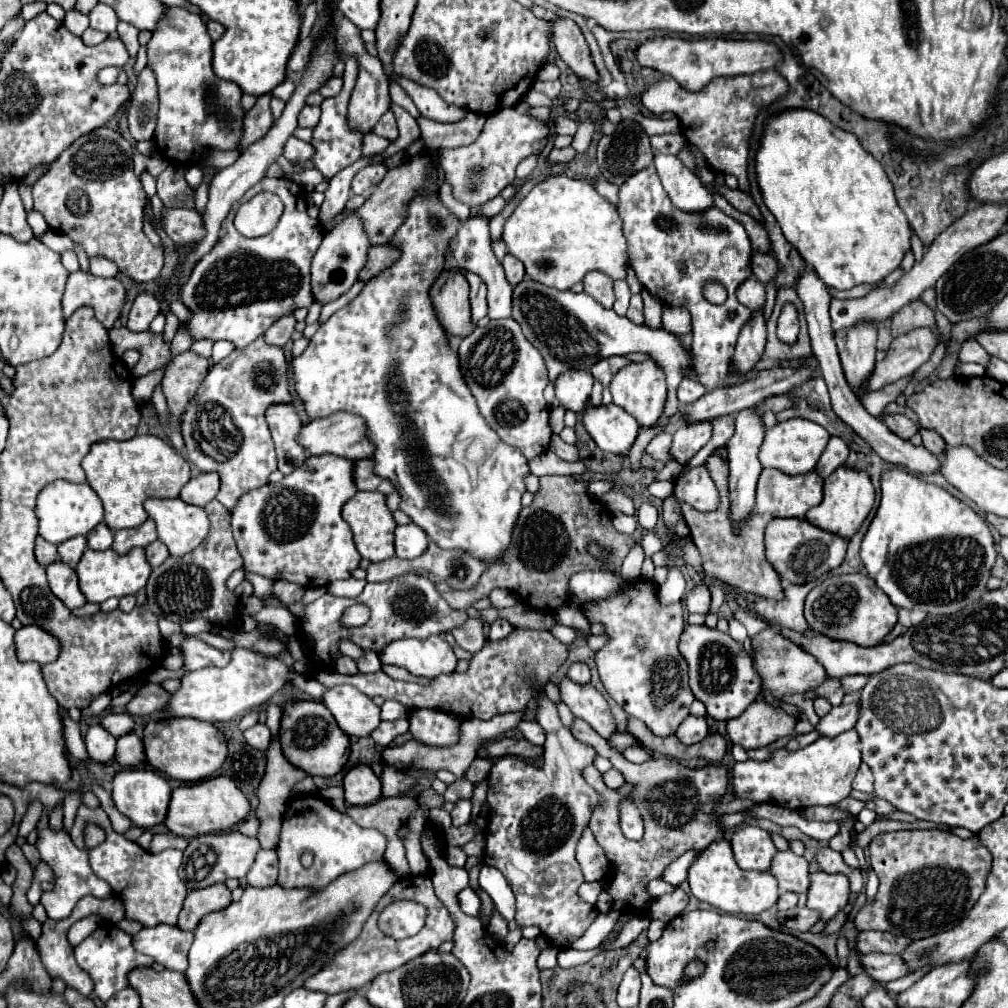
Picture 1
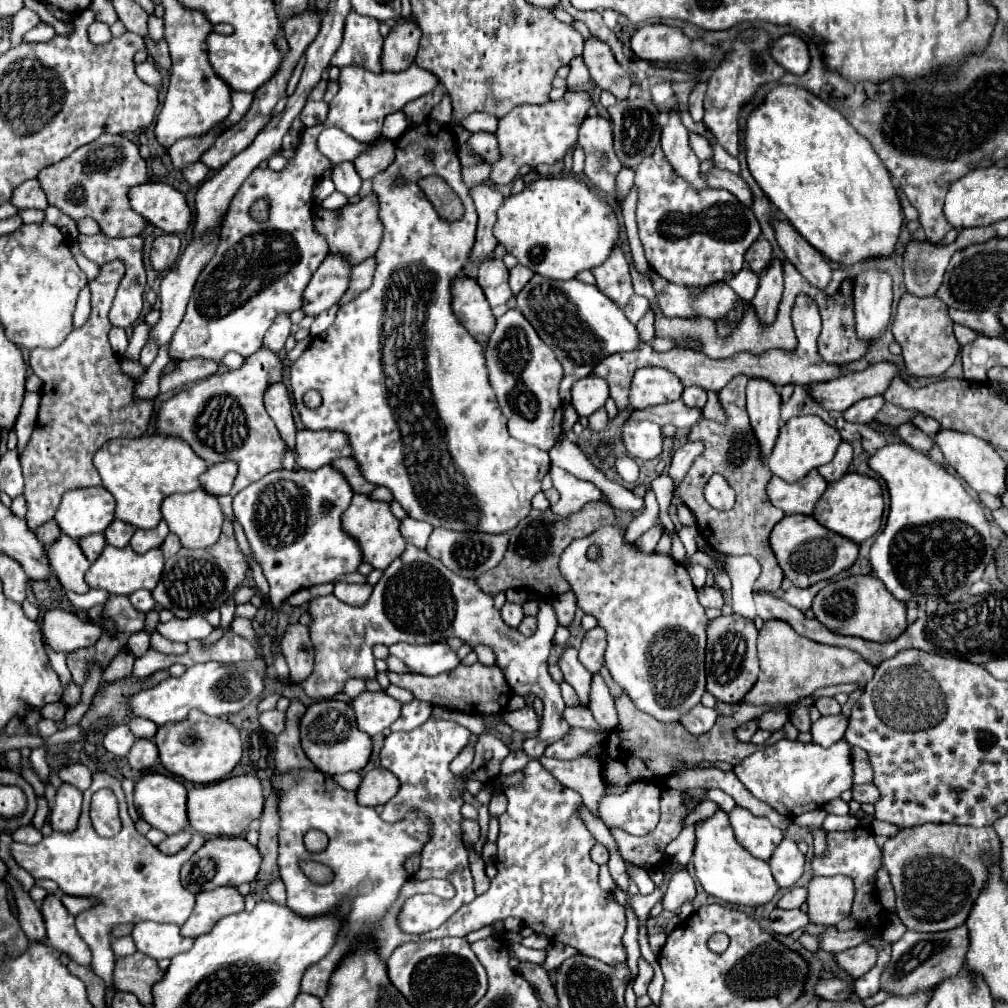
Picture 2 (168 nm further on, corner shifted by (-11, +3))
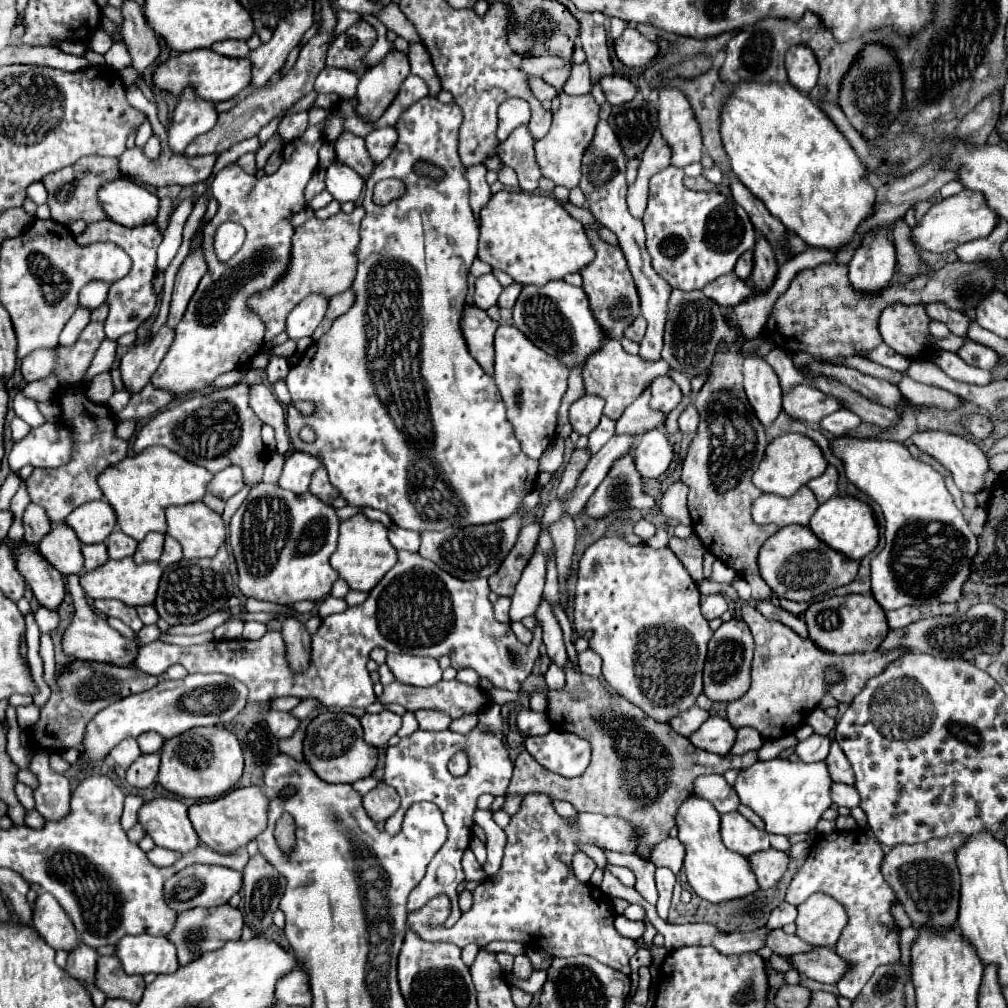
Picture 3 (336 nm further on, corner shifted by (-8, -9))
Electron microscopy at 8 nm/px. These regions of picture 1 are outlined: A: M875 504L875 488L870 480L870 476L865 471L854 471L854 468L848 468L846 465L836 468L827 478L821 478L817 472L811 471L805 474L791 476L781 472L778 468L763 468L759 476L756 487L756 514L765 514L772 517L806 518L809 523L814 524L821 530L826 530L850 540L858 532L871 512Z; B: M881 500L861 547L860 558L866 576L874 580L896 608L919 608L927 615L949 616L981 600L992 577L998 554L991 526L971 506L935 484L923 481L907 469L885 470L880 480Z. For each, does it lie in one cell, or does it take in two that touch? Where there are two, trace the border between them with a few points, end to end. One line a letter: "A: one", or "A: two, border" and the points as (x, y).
A: two, border (824, 479), (822, 500), (812, 507), (805, 517)
B: one

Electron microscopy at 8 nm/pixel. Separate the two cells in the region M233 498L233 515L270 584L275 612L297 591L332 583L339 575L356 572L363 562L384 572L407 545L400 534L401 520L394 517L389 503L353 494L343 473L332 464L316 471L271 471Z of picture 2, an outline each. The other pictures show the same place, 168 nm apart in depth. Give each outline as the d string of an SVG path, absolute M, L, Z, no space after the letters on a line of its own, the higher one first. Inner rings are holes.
M332 464L324 465L316 471L307 471L307 470L287 470L285 468L278 469L277 471L271 471L268 475L264 476L263 479L260 479L248 487L239 491L235 497L233 497L233 515L235 515L236 520L243 529L243 533L247 542L250 546L252 552L252 558L255 560L260 567L262 567L263 575L269 583L269 594L272 608L275 612L278 612L280 605L284 607L284 602L286 598L290 597L297 591L301 589L308 589L308 587L315 587L315 585L323 585L323 583L332 583L339 575L348 574L356 572L358 566L363 563L362 561L362 551L360 545L356 543L353 537L348 535L342 527L342 516L346 508L350 506L352 501L352 488L346 482L346 478L343 477L343 473L338 472L338 470L332 467Z
M353 494L350 506L342 516L344 531L360 545L362 561L383 572L406 548L406 541L400 534L400 522L401 520L396 519L392 514L389 503L372 500L369 495L363 494Z

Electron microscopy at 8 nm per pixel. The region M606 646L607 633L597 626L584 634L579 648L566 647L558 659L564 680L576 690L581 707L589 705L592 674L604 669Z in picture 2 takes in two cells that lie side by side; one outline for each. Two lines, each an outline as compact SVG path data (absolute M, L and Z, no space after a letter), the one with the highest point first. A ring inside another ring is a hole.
M594 627L584 634L579 646L579 660L590 674L596 674L604 669L604 654L607 646L607 633L602 627Z
M566 647L562 656L558 659L564 680L576 690L579 706L586 707L589 704L591 677L590 671L579 660L579 648Z

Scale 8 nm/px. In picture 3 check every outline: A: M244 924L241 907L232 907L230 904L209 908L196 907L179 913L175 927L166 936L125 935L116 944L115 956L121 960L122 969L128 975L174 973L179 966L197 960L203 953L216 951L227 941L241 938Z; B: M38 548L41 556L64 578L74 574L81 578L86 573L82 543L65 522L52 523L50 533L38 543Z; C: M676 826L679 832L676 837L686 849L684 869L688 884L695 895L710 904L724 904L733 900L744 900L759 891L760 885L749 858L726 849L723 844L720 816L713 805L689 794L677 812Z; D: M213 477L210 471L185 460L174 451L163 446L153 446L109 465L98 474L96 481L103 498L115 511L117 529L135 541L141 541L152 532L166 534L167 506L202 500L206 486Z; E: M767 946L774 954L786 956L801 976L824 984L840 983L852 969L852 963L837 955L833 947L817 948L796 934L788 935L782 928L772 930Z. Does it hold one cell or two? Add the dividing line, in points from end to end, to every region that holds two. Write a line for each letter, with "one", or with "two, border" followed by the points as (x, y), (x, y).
A: two, border (166, 936), (174, 945), (176, 957), (180, 965)
B: one
C: one
D: one
E: two, border (817, 948), (802, 952), (787, 957)

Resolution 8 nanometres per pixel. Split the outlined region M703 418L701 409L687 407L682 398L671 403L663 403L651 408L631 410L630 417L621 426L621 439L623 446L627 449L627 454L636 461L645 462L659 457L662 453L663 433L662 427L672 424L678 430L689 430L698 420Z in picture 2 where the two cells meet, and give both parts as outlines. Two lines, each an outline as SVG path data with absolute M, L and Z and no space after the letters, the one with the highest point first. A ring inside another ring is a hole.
M682 398L671 403L663 403L651 408L631 410L627 420L652 421L657 423L660 428L672 424L678 430L689 430L698 420L703 418L701 409L687 407Z
M627 420L621 428L623 446L636 461L645 462L661 455L665 437L660 425L648 420Z

